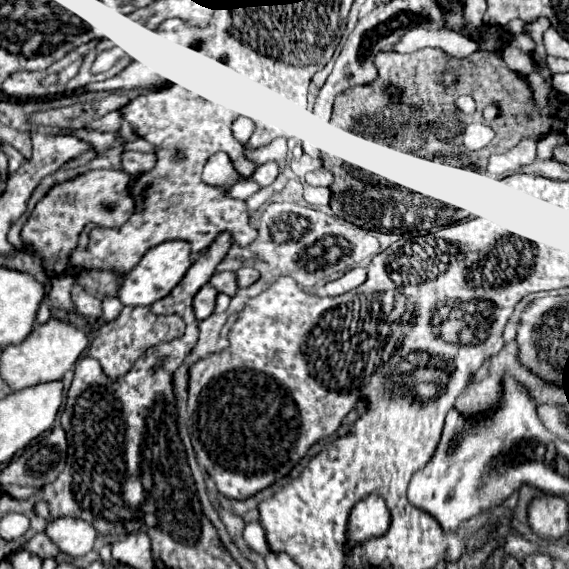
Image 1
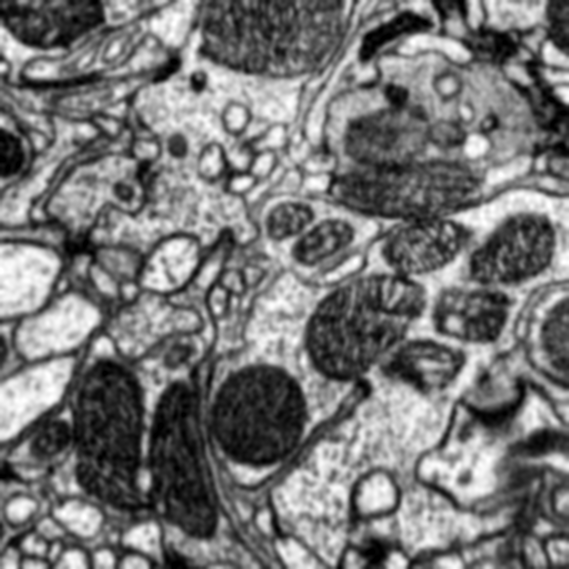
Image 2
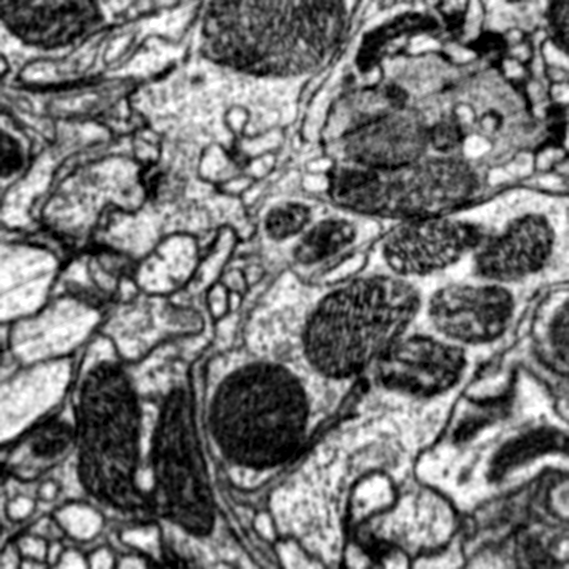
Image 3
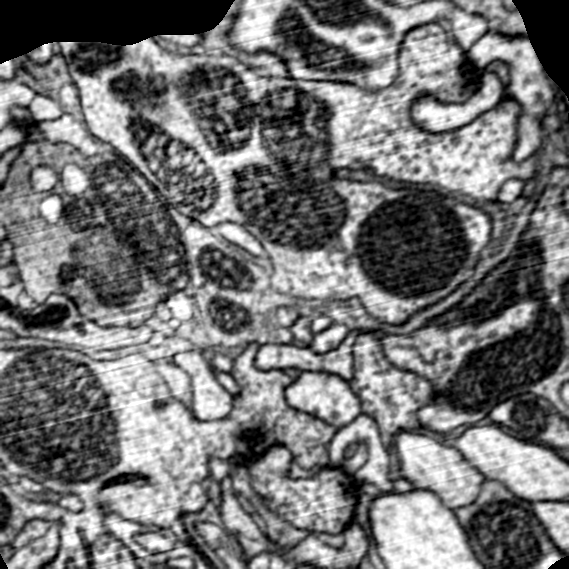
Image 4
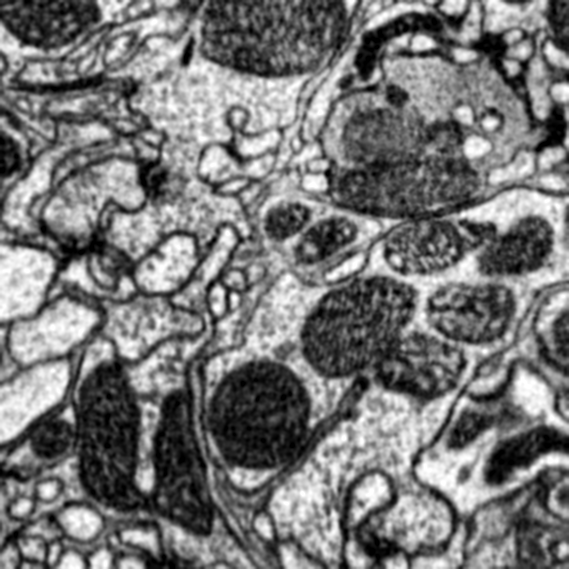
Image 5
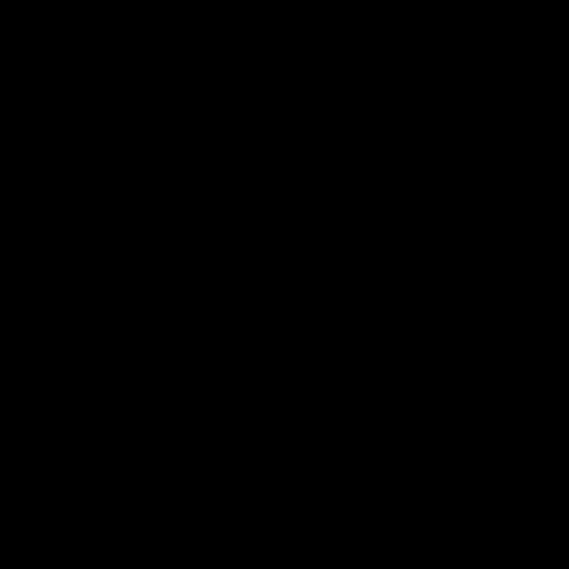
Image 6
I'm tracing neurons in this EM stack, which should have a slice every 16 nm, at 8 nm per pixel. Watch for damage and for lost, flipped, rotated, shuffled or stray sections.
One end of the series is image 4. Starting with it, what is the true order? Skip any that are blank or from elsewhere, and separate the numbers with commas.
4, 5, 3, 1, 2

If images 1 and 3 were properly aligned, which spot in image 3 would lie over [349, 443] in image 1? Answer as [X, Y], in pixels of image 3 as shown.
[350, 424]

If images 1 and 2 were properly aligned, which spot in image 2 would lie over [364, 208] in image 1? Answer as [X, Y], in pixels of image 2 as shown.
[367, 191]

